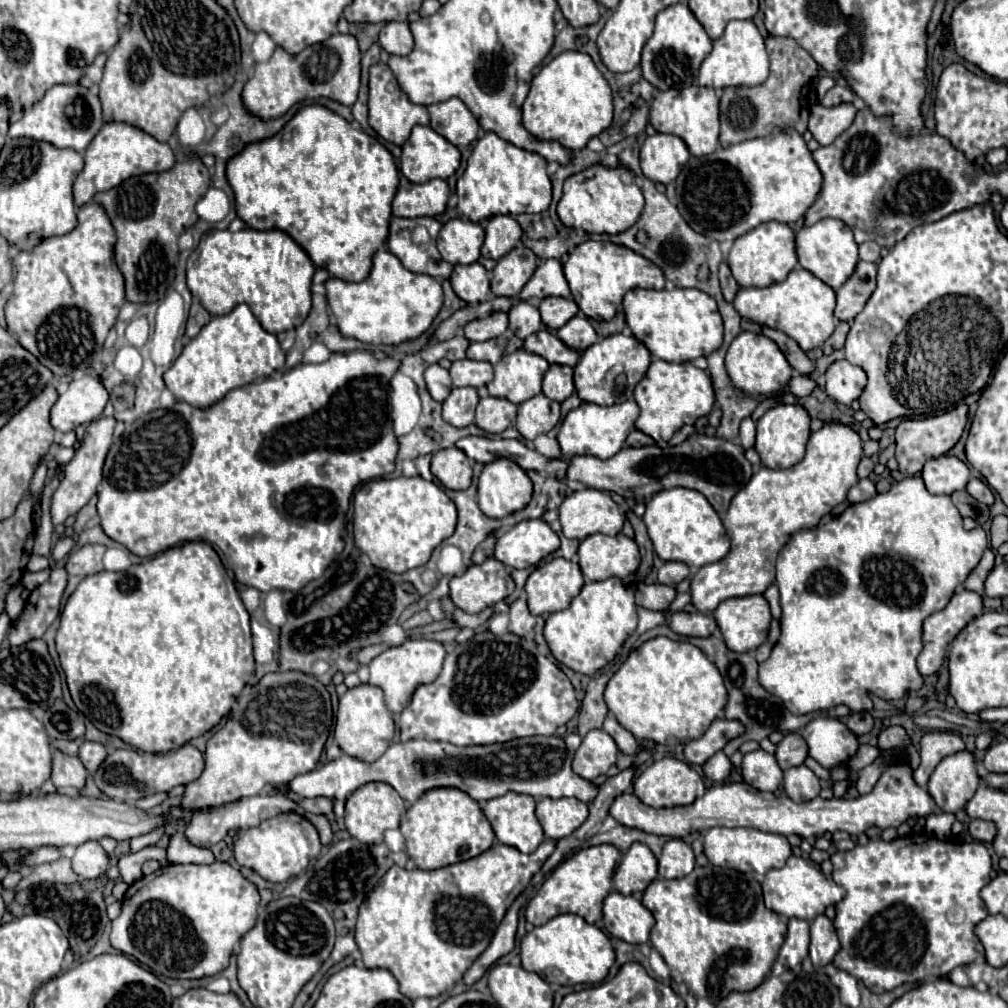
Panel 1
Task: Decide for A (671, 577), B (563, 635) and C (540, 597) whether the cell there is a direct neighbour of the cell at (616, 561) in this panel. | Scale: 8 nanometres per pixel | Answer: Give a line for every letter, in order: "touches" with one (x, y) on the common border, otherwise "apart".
A: apart
B: touches (607, 578)
C: touches (581, 569)

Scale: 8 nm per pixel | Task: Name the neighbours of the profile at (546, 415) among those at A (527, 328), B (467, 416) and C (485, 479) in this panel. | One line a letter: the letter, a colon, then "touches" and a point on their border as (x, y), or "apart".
A: apart
B: apart
C: apart

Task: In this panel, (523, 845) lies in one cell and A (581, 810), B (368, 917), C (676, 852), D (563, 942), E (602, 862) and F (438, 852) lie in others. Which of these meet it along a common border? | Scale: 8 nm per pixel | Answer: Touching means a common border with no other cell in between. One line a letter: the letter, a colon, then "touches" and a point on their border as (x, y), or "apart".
A: touches (539, 821)
B: touches (514, 847)
C: apart
D: apart
E: apart
F: touches (488, 821)

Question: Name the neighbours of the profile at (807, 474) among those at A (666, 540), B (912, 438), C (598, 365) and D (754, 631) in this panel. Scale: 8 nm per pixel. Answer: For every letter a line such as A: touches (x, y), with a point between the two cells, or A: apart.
A: touches (728, 550)
B: apart
C: apart
D: touches (735, 597)

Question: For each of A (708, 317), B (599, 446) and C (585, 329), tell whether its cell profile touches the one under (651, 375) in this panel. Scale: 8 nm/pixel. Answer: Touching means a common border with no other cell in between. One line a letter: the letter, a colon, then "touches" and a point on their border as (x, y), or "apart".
A: touches (671, 362)
B: touches (639, 411)
C: apart

